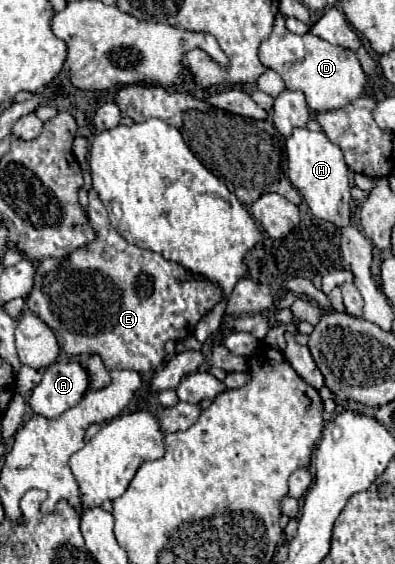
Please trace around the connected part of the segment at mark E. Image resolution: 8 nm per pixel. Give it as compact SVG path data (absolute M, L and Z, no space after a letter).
M89 190L87 216L89 216L89 222L91 222L91 226L93 226L97 238L95 238L89 246L85 246L85 248L75 250L73 254L69 254L63 262L61 262L61 260L55 260L55 258L41 260L39 266L37 266L35 286L33 286L33 290L29 292L29 296L27 296L27 306L29 306L35 314L39 314L39 316L45 320L45 324L47 324L49 328L53 328L53 332L57 334L59 346L61 346L67 354L71 354L71 356L91 356L91 354L99 354L107 370L129 368L129 370L135 370L135 372L151 372L151 370L155 370L159 364L163 364L167 340L171 340L171 338L173 338L173 340L183 340L185 336L193 334L193 330L195 330L197 322L201 320L201 316L207 314L207 312L221 300L221 290L219 290L217 286L213 286L213 284L193 280L193 276L187 274L187 270L185 270L183 266L179 266L179 264L175 264L175 262L171 262L171 260L165 260L161 254L151 252L151 250L143 250L143 248L133 246L133 244L129 244L127 240L123 240L123 236L119 236L119 232L115 232L115 228L111 228L107 210L105 210L105 206L101 204L101 200L97 198L97 192L95 192L95 190Z

